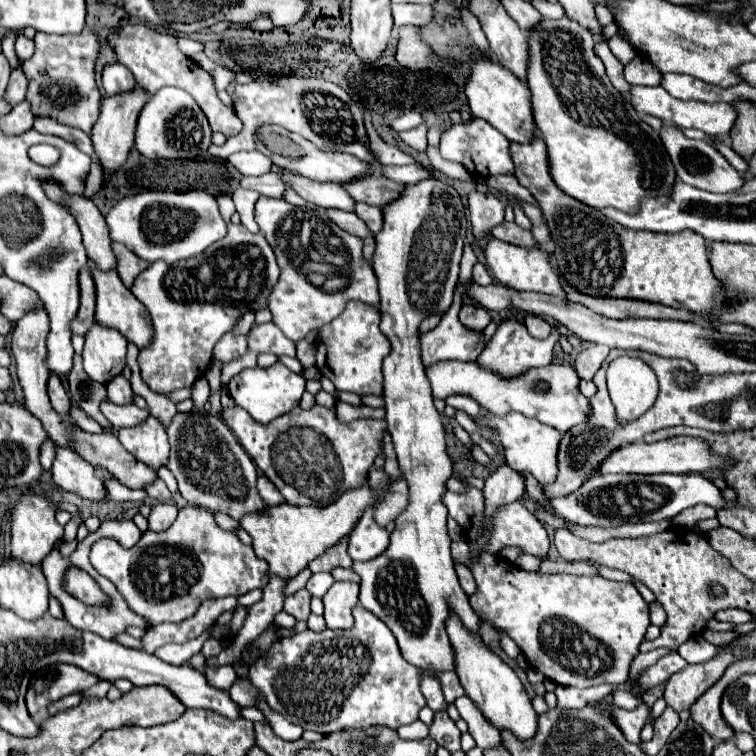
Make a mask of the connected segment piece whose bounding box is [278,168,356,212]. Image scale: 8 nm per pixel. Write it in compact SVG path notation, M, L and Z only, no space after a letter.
M280 168L278 174L286 180L288 188L292 188L298 196L302 196L304 200L308 200L316 206L340 208L340 210L348 210L348 212L354 210L356 202L346 194L346 190L340 184L322 184L322 182L310 180L306 176L300 176L292 170L286 170L286 168Z

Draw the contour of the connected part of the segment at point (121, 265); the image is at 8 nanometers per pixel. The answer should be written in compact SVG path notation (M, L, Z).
M112 242L112 244L114 244L114 256L118 256L118 268L116 268L116 272L118 272L120 280L124 282L124 286L132 288L136 276L140 272L144 272L150 264L146 260L138 258L134 252L130 252L124 244L118 244L118 242Z

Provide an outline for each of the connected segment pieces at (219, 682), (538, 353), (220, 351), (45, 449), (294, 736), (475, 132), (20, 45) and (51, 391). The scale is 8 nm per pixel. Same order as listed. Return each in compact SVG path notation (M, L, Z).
M224 665L218 668L206 667L204 674L209 684L216 686L216 688L222 688L222 690L230 690L234 680L238 678L238 674L234 672L232 665Z
M508 318L500 324L500 328L492 336L492 340L486 344L486 348L482 350L482 354L478 356L476 362L478 362L478 366L482 366L486 370L498 372L504 380L512 380L512 376L522 376L522 372L528 372L534 366L550 364L556 340L558 340L558 332L554 332L548 340L536 340L528 334L528 330L522 322L518 322L516 318Z
M228 332L216 344L216 348L214 348L214 360L222 362L222 364L228 364L228 362L244 356L246 352L248 352L246 336L234 336L232 332Z
M46 440L40 448L40 464L44 470L50 470L52 468L52 458L54 458L54 452L56 452L58 444L52 444L52 440Z
M264 698L258 702L258 708L264 712L268 724L272 726L272 730L282 738L282 740L298 740L302 738L302 728L298 728L296 724L290 724L286 718L282 718L278 712L270 710L268 704L264 702Z
M472 116L470 120L454 124L448 132L442 134L440 154L442 154L442 158L458 162L464 168L468 168L468 172L472 176L480 176L480 178L498 176L498 174L514 176L514 164L510 160L508 144L510 144L510 140L506 140L506 136L502 136L502 132L498 132L490 122L478 120L476 116Z
M20 34L20 36L16 38L16 54L18 54L20 60L30 58L30 56L34 54L34 42L28 40L28 38L24 38L24 36Z
M52 374L50 380L48 380L48 396L50 396L52 408L54 408L58 414L62 414L62 416L68 416L68 414L70 414L70 408L72 408L70 398L68 398L68 394L66 394L66 390L64 390L60 378L54 376L54 374Z

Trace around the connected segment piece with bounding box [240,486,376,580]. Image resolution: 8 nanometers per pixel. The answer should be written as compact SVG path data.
M368 486L348 490L338 502L316 508L316 506L290 506L286 502L276 506L266 506L262 512L252 512L240 520L240 526L252 536L254 552L258 558L268 562L268 572L284 580L294 578L310 560L320 556L326 548L334 546L340 538L350 534L350 530L360 520L366 506L374 504L376 494Z

